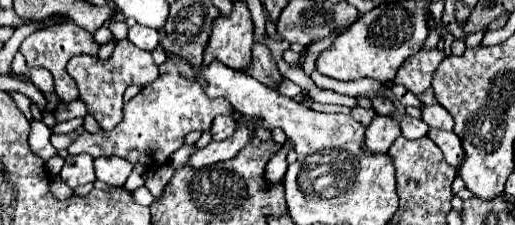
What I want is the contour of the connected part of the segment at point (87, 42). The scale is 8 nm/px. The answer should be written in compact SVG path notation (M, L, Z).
M67 16L67 20L63 18L63 20L59 20L59 24L55 24L55 26L51 26L51 28L43 28L43 30L33 32L29 38L23 40L19 52L25 56L27 66L47 68L47 70L53 74L55 92L57 92L57 96L61 98L61 102L73 102L73 100L79 98L79 90L77 90L75 80L67 74L65 66L67 66L67 62L69 62L75 54L91 54L91 56L95 56L95 54L99 52L99 46L95 44L91 32L87 32L87 30L81 28L81 26L77 26L77 24Z

